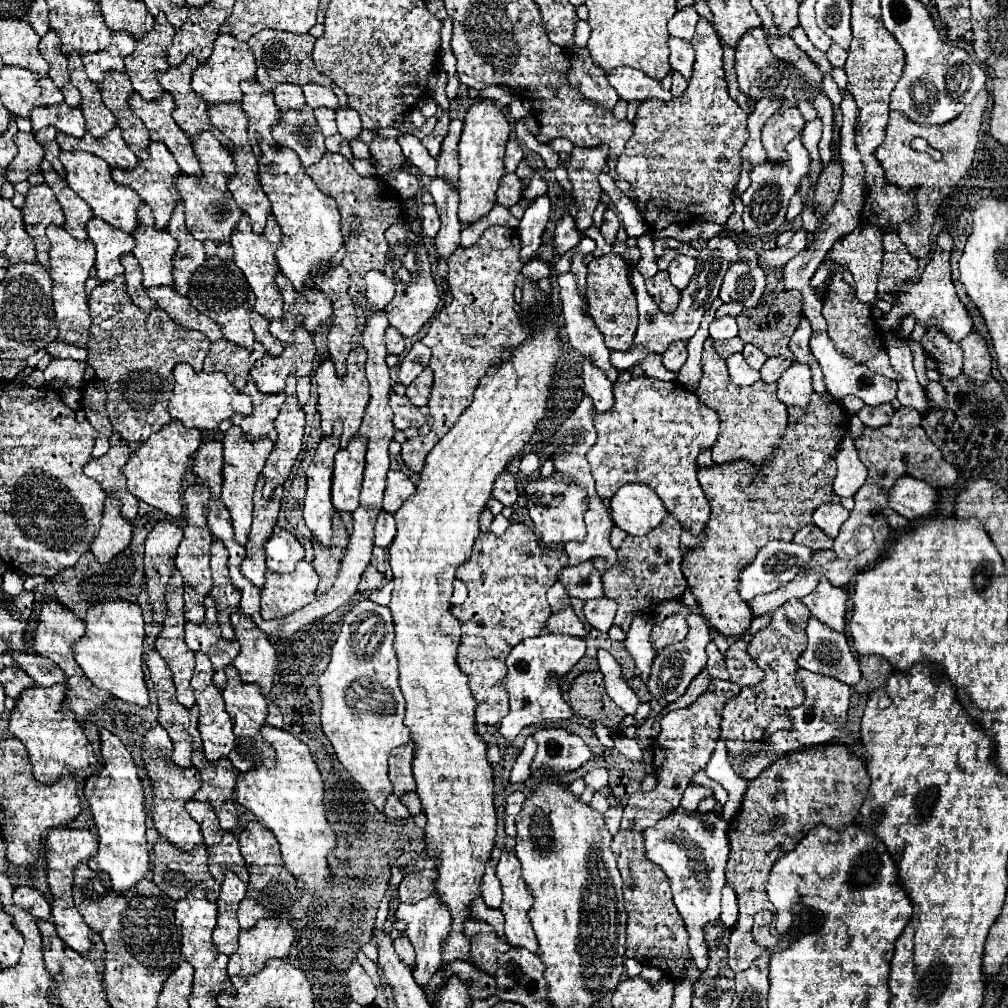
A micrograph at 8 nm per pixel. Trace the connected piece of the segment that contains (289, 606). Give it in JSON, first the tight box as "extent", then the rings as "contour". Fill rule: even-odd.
{"extent":[260,561,318,619],"contour":[[[300,561],[292,573],[266,573],[266,583],[260,593],[262,619],[286,617],[316,597],[318,575],[308,561]]]}

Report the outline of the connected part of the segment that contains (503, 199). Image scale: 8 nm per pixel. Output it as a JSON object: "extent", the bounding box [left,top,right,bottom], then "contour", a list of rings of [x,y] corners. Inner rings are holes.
{"extent":[496,173,522,207],"contour":[[[506,173],[496,191],[496,201],[504,207],[512,207],[520,201],[520,197],[522,197],[522,181],[516,177],[516,173]]]}

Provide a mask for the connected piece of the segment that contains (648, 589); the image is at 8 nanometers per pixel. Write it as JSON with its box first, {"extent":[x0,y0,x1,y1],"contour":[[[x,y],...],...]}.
{"extent":[602,513,686,633],"contour":[[[666,513],[662,523],[646,533],[644,537],[626,537],[618,549],[618,559],[614,567],[602,575],[604,595],[618,603],[618,613],[614,617],[614,625],[628,633],[632,619],[640,613],[650,615],[662,601],[678,599],[686,591],[686,579],[680,569],[682,551],[680,551],[680,521]]]}

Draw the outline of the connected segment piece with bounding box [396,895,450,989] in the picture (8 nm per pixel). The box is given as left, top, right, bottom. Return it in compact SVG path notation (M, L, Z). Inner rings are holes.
M430 895L426 899L422 899L420 903L412 905L412 903L400 903L400 907L396 909L398 919L404 919L408 923L406 929L406 937L412 941L414 949L416 949L416 963L412 967L412 975L416 979L416 983L424 989L428 985L428 981L432 979L432 975L440 969L442 965L442 941L448 935L448 927L450 927L450 911L440 903L438 895Z

